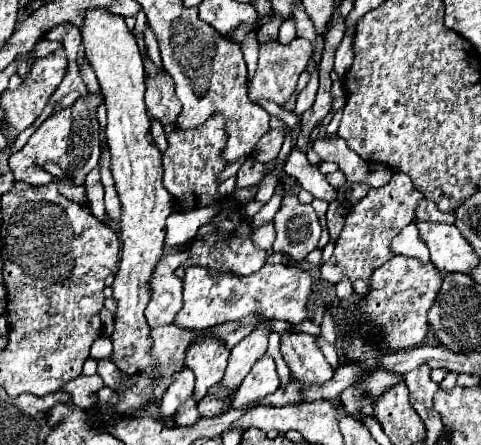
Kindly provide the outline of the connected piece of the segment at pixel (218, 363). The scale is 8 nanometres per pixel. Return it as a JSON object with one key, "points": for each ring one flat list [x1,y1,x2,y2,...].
{"points":[[205,337,205,341,197,341,197,345,189,347,185,367,195,373,195,401,201,401,207,391,221,381,227,367,227,357,229,349,213,337]]}

